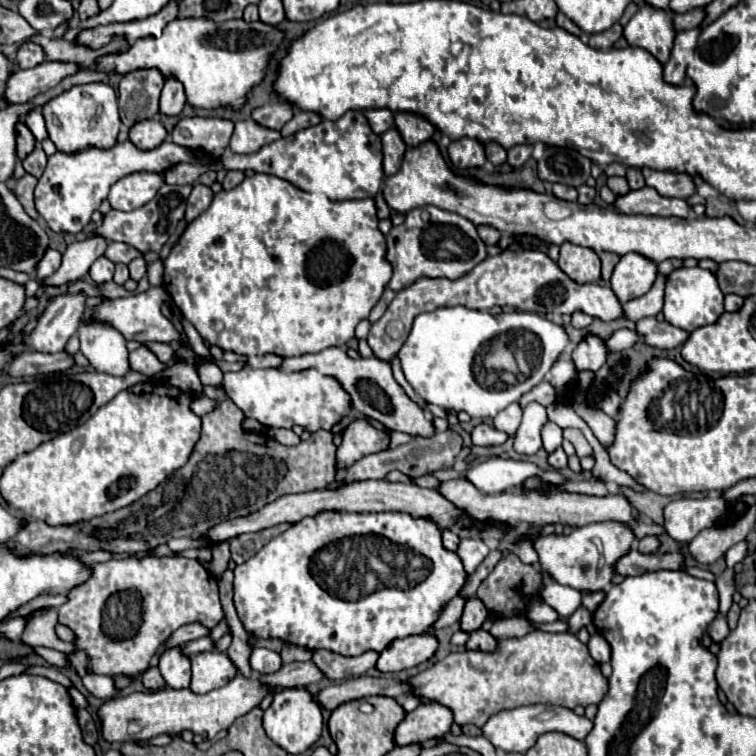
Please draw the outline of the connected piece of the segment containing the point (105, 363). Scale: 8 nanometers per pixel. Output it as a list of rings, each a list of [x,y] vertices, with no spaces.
[[[81,320],[77,336],[81,342],[81,352],[97,372],[111,376],[123,376],[129,372],[129,352],[125,348],[123,334],[119,334],[117,328],[97,320]]]

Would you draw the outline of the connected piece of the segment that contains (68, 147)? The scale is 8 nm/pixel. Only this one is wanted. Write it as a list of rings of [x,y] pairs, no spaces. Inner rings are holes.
[[[101,82],[73,86],[71,90],[63,92],[61,96],[49,100],[41,112],[43,112],[45,124],[47,124],[49,140],[63,154],[77,154],[85,148],[107,150],[107,148],[115,146],[115,140],[117,140],[117,134],[121,128],[117,96],[109,84],[101,84]]]

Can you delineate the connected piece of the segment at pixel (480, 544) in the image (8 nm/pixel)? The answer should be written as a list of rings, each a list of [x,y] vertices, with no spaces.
[[[461,538],[461,544],[457,548],[457,556],[461,558],[467,574],[471,574],[487,554],[489,554],[489,548],[481,538]]]

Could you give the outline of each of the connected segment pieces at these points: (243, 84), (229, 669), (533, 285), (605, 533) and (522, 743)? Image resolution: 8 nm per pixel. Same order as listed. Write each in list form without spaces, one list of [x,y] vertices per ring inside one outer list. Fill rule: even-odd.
[[[185,18],[185,20],[173,20],[165,26],[163,36],[159,38],[139,38],[131,42],[129,50],[123,54],[109,54],[99,58],[99,70],[109,72],[117,70],[125,74],[127,70],[137,70],[143,66],[155,66],[161,70],[165,78],[177,78],[185,86],[187,102],[199,108],[219,108],[229,106],[233,110],[241,108],[245,104],[247,92],[263,80],[263,72],[267,66],[269,56],[283,46],[283,32],[277,26],[267,26],[263,22],[243,22],[243,20],[231,20],[225,24],[211,22],[207,18]]]
[[[219,652],[195,654],[195,658],[191,658],[191,672],[191,690],[195,694],[205,694],[215,688],[221,688],[237,676],[235,664],[227,658],[227,654]]]
[[[531,248],[503,250],[497,256],[487,256],[471,272],[457,280],[449,278],[419,278],[411,286],[399,290],[389,304],[387,312],[371,324],[367,344],[373,350],[373,356],[389,362],[397,356],[399,346],[403,346],[411,322],[417,314],[435,310],[439,306],[471,306],[473,310],[489,310],[493,306],[513,306],[523,312],[537,314],[573,314],[585,312],[593,318],[615,320],[621,318],[621,304],[611,294],[609,286],[601,284],[577,284],[573,282],[559,266],[549,258],[549,254]]]
[[[613,520],[579,526],[571,534],[547,534],[547,536],[541,536],[541,534],[525,536],[525,534],[517,534],[509,526],[503,526],[503,528],[505,528],[505,534],[513,534],[513,542],[531,540],[539,556],[541,572],[549,574],[555,582],[563,586],[571,586],[579,592],[605,590],[613,582],[613,576],[617,574],[615,564],[619,562],[619,558],[631,552],[631,544],[635,540],[635,534],[629,524],[613,522]]]
[[[533,704],[533,706],[521,706],[513,710],[501,710],[493,714],[483,726],[483,736],[489,738],[489,742],[503,752],[521,752],[525,754],[541,734],[547,732],[563,732],[575,740],[585,740],[587,734],[593,730],[593,722],[585,716],[577,716],[573,710],[561,708],[561,706],[543,706],[543,704]]]

